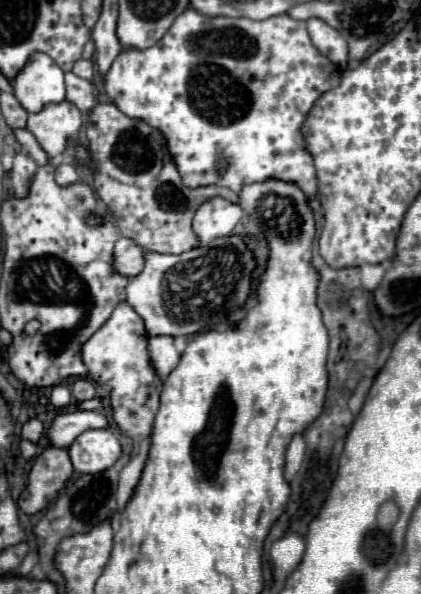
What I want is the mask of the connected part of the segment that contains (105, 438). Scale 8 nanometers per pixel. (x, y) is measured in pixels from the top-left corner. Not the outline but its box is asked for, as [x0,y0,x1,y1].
[69,430,121,474]

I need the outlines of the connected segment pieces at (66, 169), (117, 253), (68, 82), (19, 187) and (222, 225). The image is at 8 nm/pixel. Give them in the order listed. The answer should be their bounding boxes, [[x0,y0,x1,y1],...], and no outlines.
[[55,164,79,186],[113,238,145,278],[65,72,97,112],[9,154,37,198],[193,196,243,244]]

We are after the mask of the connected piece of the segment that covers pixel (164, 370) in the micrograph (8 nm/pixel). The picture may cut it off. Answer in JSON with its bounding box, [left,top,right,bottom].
[149,336,179,380]

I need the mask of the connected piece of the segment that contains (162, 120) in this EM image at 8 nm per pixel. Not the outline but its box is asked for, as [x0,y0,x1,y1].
[105,8,341,198]

